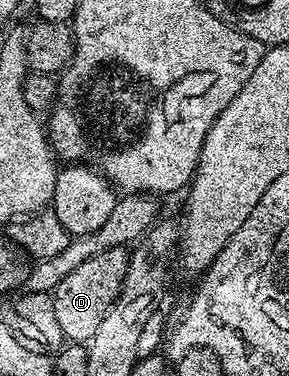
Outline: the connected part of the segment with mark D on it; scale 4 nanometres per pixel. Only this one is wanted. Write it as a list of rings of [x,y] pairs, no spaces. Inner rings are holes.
[[[127,247],[111,248],[86,262],[82,266],[66,274],[66,278],[51,293],[54,302],[54,314],[58,318],[58,326],[62,326],[62,334],[68,342],[86,342],[94,338],[98,326],[110,310],[112,303],[118,298],[128,270],[130,252]]]

